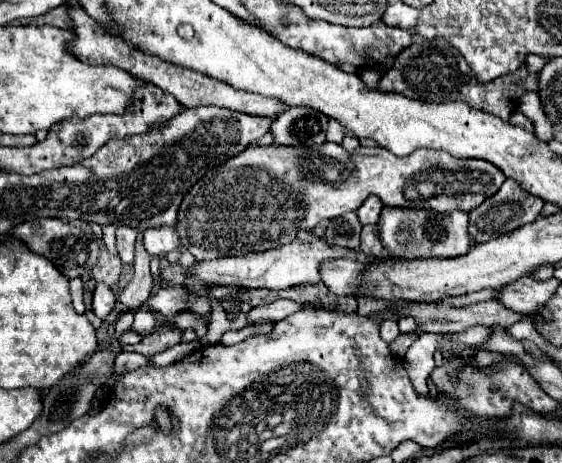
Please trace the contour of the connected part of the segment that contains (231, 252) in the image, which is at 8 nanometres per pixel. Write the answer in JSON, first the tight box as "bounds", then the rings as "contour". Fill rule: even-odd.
{"bounds":[177,142,505,260],"contour":[[[323,142],[321,146],[301,146],[301,148],[295,148],[295,146],[281,146],[281,144],[273,144],[273,146],[251,146],[247,150],[243,150],[239,156],[223,162],[223,166],[217,170],[217,176],[209,178],[209,176],[203,176],[189,192],[187,196],[183,198],[181,206],[179,206],[179,212],[177,212],[177,232],[181,236],[181,244],[197,258],[197,260],[211,260],[211,258],[223,258],[223,256],[243,256],[247,252],[261,252],[261,250],[271,250],[275,246],[281,246],[281,244],[287,244],[291,242],[291,238],[295,238],[295,234],[301,230],[311,230],[315,228],[321,220],[331,220],[331,218],[337,218],[349,210],[357,210],[363,200],[369,196],[369,194],[375,194],[379,196],[387,206],[399,206],[399,208],[431,208],[431,210],[437,210],[437,212],[453,212],[453,210],[473,210],[475,206],[479,206],[485,198],[493,196],[501,184],[505,182],[505,174],[493,166],[491,162],[487,160],[469,160],[469,158],[455,158],[451,156],[449,152],[445,150],[433,150],[433,148],[417,148],[415,152],[411,152],[409,156],[405,158],[399,158],[395,154],[391,154],[389,150],[385,148],[363,148],[363,150],[345,150],[341,144],[333,144],[333,142]],[[259,172],[265,174],[265,182],[261,184],[259,182]]]}

